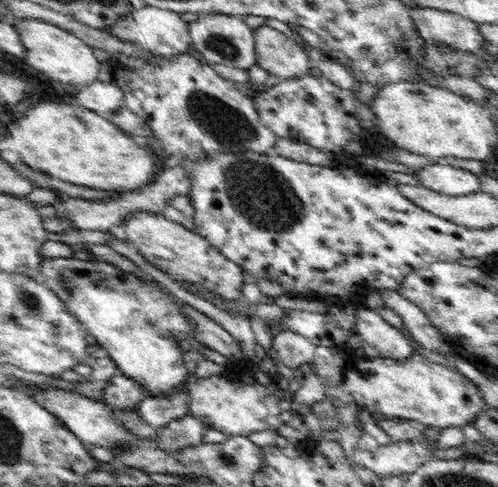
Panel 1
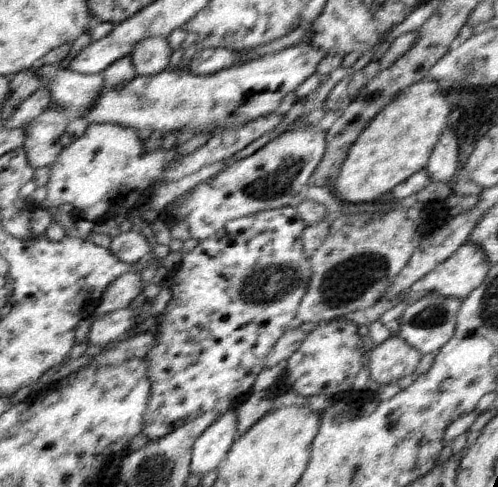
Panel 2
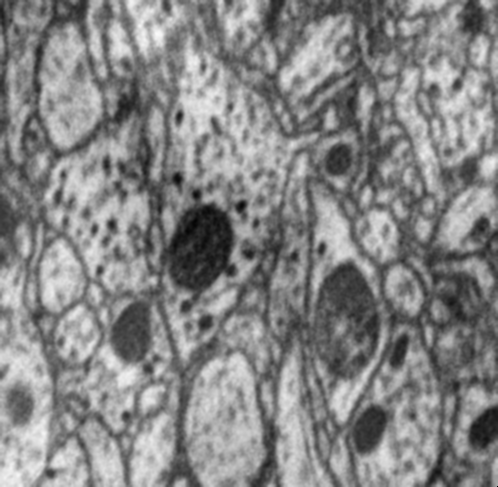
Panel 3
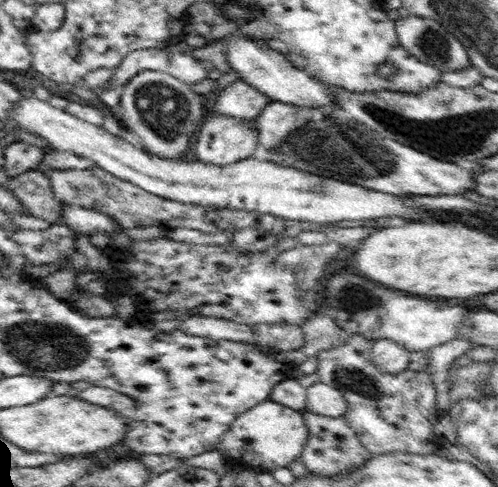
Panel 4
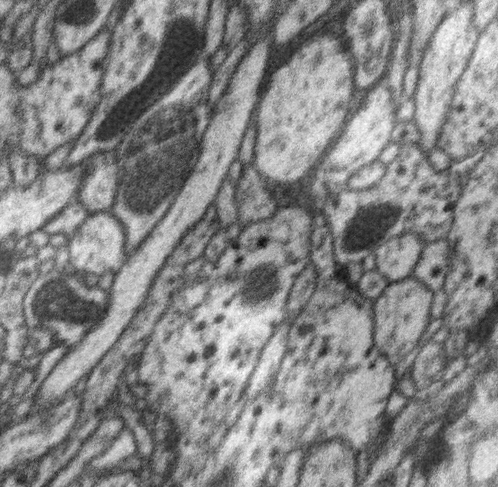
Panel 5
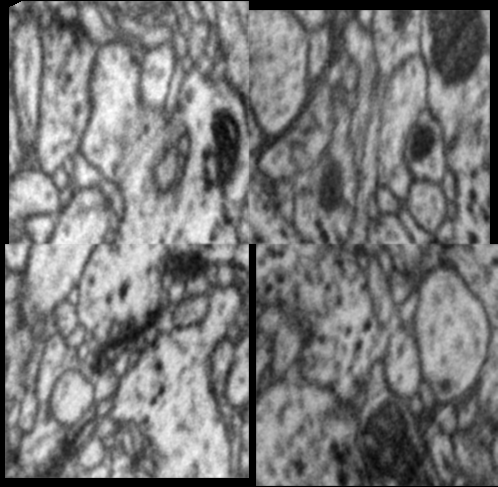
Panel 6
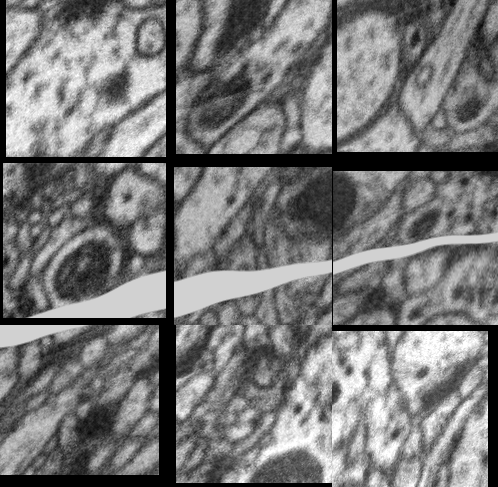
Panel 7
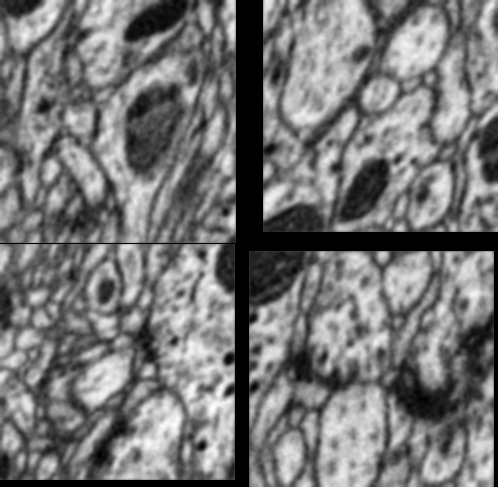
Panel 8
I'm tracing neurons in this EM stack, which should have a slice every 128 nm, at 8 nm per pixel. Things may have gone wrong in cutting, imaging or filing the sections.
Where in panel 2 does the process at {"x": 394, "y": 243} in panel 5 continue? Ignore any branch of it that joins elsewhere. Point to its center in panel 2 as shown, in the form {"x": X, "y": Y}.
{"x": 427, "y": 323}

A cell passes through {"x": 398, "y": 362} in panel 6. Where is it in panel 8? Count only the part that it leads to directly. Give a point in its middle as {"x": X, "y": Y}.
{"x": 290, "y": 453}

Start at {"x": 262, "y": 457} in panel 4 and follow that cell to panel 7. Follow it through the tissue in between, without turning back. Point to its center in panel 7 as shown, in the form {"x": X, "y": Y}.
{"x": 438, "y": 353}

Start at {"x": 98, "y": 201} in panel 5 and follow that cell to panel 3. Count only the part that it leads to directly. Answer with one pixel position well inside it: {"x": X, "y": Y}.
{"x": 404, "y": 293}

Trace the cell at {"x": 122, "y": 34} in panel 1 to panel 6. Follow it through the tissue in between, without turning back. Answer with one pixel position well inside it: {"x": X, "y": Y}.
{"x": 405, "y": 98}

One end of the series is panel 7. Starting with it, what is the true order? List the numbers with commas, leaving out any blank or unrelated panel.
7, 4, 5, 3, 8, 1, 2, 6

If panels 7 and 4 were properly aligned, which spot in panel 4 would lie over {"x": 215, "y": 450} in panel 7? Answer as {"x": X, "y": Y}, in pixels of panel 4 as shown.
{"x": 55, "y": 279}

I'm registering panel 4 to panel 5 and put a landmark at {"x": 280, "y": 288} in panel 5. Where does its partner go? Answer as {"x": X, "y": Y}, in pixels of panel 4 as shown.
{"x": 257, "y": 317}

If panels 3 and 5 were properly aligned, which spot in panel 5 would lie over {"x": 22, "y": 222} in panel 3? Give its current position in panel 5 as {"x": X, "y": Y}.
{"x": 414, "y": 379}

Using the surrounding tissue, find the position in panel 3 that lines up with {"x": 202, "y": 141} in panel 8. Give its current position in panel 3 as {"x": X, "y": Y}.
{"x": 291, "y": 334}

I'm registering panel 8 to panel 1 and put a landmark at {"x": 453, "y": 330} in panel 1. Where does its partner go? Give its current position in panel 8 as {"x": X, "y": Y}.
{"x": 128, "y": 428}

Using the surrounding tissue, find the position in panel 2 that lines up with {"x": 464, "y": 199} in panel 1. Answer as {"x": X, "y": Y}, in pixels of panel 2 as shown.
{"x": 179, "y": 462}

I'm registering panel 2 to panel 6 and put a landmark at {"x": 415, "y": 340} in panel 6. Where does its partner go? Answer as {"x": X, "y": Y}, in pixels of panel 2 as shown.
{"x": 245, "y": 426}

